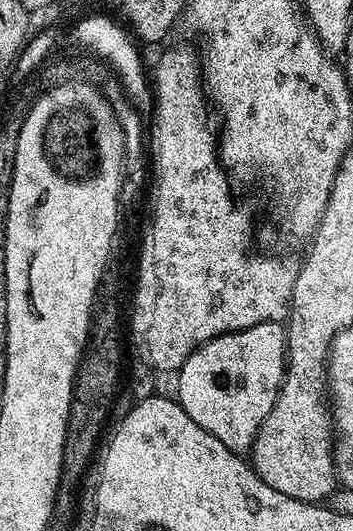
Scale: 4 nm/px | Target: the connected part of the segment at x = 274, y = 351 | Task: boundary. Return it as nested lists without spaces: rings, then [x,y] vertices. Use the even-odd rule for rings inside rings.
[[[282,323],[258,324],[205,342],[177,369],[179,405],[213,438],[236,454],[250,453],[257,432],[283,389],[287,334]]]

